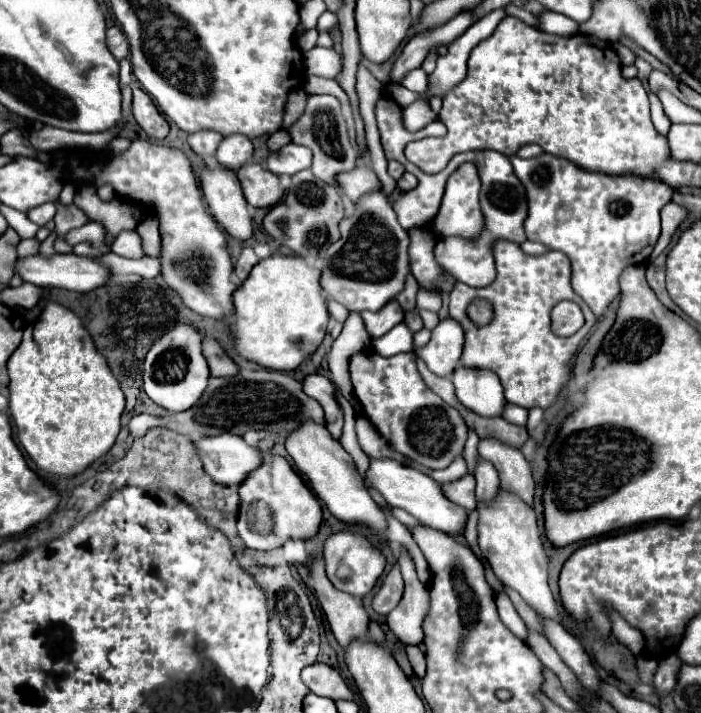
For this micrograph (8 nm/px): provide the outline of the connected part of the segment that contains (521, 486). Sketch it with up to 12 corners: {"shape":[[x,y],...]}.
{"shape":[[480,438],[478,452],[490,460],[502,488],[532,506],[534,480],[518,448]]}

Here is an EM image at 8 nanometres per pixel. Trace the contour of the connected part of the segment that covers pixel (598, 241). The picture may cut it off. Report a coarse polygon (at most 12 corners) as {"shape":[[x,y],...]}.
{"shape":[[510,156],[526,236],[602,316],[674,190]]}

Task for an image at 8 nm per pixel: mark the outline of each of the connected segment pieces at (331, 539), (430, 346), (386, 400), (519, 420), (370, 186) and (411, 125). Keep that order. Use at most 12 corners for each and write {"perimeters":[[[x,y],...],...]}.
{"perimeters":[[[356,530],[324,542],[326,576],[362,598],[386,566],[382,550]],[[454,318],[432,330],[418,356],[438,376],[452,376],[464,332]],[[416,354],[350,358],[354,396],[388,444],[446,468],[466,444],[460,412]],[[506,402],[502,418],[510,424],[526,426],[528,412]],[[368,166],[338,174],[342,196],[358,202],[362,194],[382,188]],[[414,102],[402,110],[406,130],[422,130],[436,114],[428,102]]]}

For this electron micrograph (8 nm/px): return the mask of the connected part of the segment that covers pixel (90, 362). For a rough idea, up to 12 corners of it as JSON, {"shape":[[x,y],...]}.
{"shape":[[48,302],[8,360],[18,442],[76,476],[124,394],[80,318]]}

